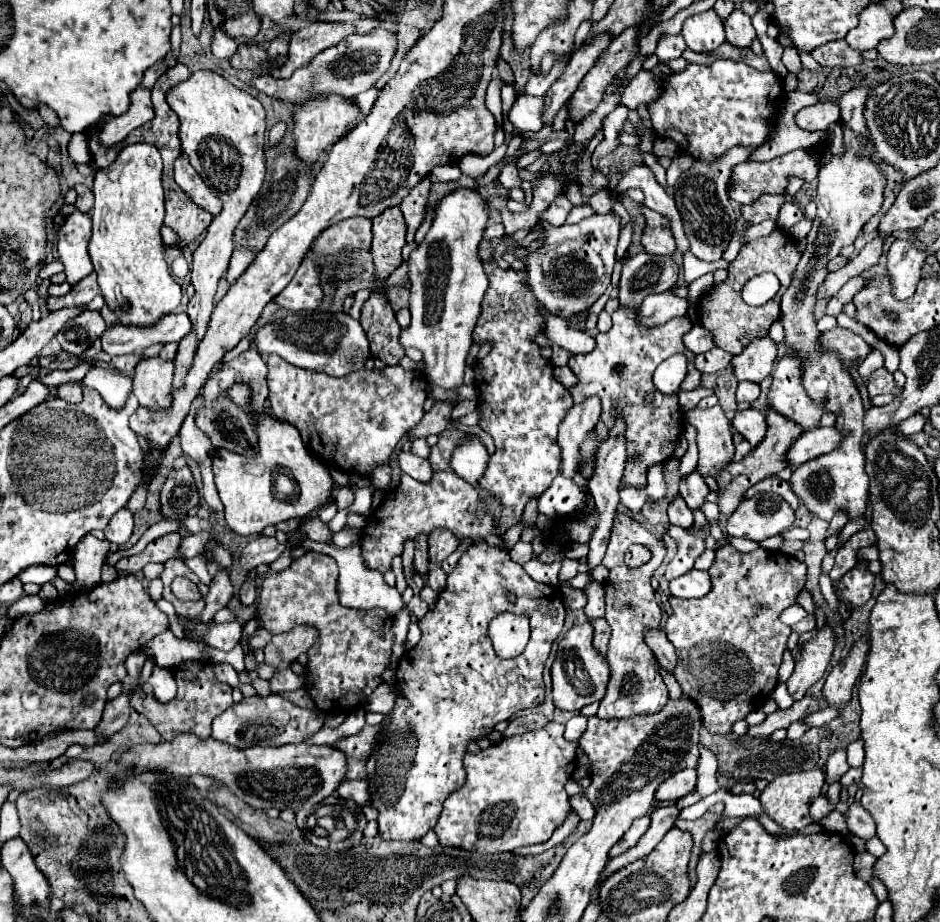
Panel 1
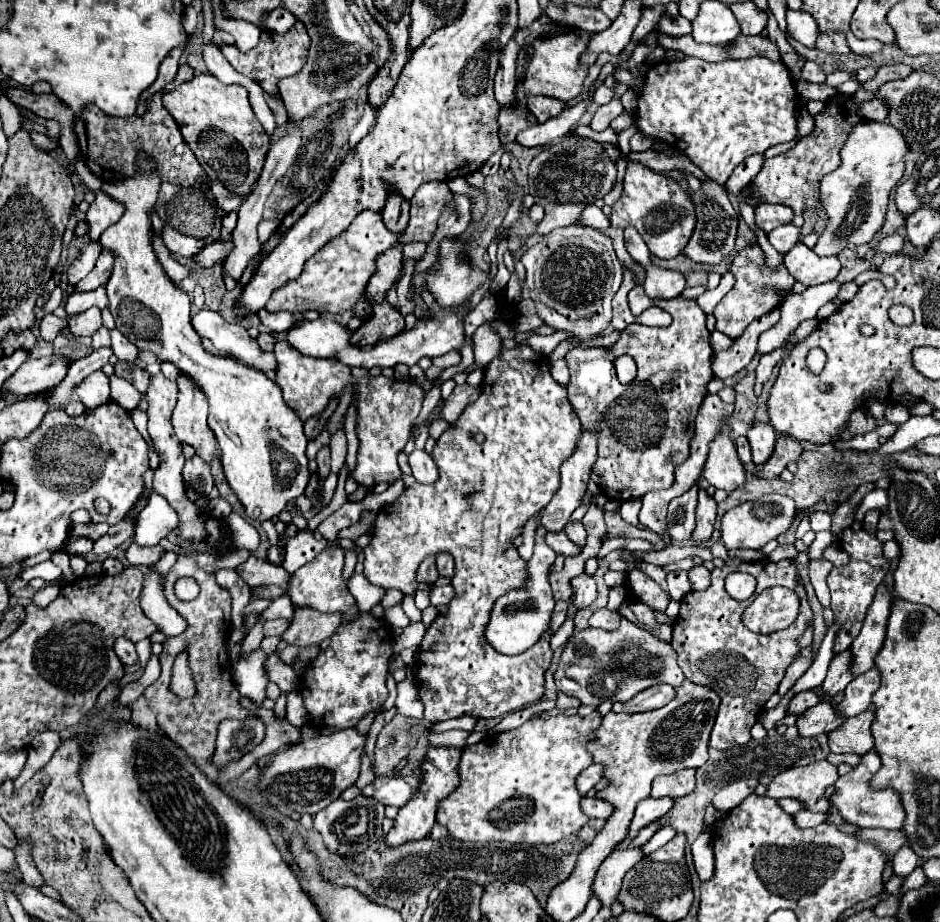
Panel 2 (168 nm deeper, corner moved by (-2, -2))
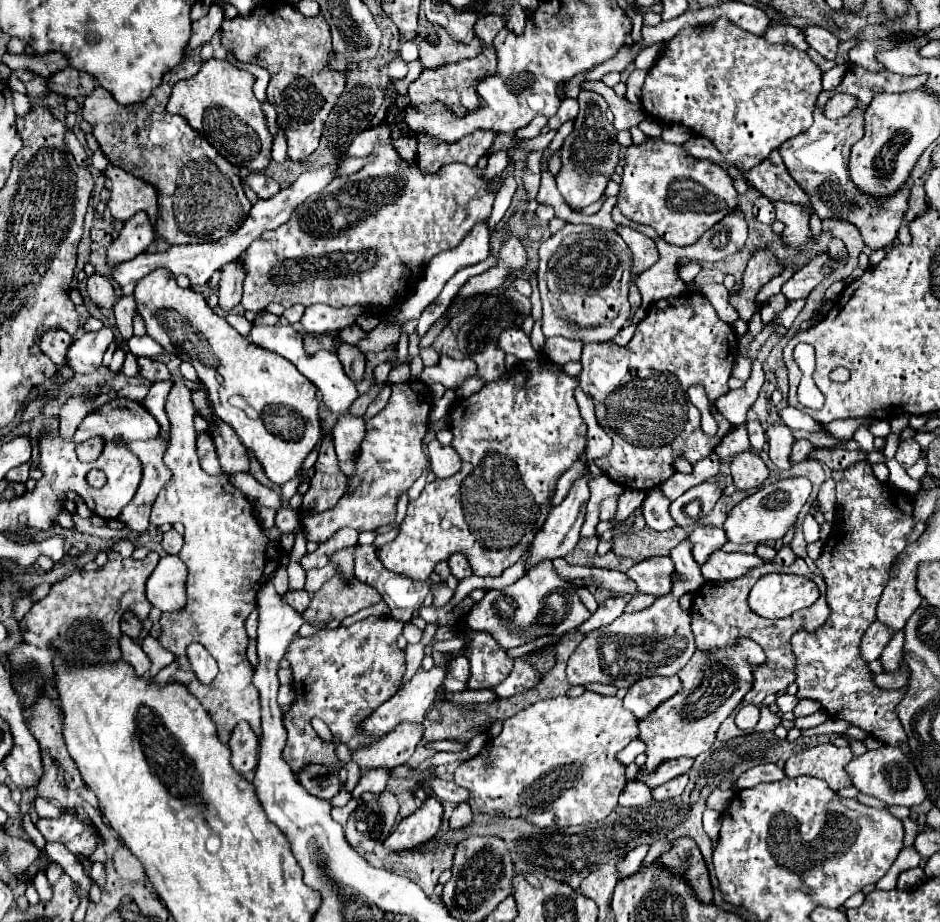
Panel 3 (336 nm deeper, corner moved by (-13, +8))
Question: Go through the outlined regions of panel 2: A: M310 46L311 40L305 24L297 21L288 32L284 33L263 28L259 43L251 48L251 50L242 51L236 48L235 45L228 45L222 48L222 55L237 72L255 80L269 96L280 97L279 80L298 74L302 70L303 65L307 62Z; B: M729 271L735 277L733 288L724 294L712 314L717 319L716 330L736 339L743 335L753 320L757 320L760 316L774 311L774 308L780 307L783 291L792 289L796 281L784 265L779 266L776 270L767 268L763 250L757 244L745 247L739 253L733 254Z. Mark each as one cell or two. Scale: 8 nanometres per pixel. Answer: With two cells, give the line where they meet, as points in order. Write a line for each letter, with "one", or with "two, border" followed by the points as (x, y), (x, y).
A: one
B: one

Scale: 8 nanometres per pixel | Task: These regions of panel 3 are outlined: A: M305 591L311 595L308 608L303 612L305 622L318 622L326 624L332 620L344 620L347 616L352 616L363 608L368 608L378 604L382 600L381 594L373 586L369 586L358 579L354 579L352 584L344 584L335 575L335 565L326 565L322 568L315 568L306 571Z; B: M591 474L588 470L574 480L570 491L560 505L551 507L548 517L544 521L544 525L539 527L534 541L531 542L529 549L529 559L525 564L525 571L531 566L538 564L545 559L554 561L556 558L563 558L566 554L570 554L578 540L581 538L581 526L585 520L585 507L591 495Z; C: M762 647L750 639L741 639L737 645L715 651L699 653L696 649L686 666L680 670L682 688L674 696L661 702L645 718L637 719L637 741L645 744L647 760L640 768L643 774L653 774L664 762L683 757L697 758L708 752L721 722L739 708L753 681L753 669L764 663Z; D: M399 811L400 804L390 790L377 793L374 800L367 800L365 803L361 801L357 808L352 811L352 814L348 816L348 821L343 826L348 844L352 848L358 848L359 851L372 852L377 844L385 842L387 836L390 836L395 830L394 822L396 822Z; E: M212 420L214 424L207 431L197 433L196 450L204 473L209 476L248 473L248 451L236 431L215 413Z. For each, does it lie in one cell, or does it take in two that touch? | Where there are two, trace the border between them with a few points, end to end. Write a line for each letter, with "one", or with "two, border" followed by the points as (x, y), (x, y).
A: two, border (335, 576), (330, 577), (311, 595)
B: one
C: one
D: one
E: two, border (208, 430), (219, 466), (223, 472)

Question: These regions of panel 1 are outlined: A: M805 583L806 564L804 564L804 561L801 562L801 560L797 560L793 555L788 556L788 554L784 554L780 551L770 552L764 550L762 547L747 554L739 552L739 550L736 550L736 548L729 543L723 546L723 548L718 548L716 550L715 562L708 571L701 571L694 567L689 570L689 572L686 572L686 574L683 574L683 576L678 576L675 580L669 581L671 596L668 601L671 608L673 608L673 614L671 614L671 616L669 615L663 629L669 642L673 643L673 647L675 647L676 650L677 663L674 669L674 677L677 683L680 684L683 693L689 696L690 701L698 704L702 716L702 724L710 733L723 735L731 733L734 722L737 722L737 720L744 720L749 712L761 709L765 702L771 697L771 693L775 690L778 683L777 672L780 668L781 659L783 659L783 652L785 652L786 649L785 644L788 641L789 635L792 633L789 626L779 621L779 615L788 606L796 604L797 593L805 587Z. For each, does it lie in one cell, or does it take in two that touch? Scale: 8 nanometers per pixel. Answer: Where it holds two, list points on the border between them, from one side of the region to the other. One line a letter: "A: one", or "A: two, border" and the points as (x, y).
A: two, border (708, 571), (711, 587), (706, 594), (692, 598), (670, 597)

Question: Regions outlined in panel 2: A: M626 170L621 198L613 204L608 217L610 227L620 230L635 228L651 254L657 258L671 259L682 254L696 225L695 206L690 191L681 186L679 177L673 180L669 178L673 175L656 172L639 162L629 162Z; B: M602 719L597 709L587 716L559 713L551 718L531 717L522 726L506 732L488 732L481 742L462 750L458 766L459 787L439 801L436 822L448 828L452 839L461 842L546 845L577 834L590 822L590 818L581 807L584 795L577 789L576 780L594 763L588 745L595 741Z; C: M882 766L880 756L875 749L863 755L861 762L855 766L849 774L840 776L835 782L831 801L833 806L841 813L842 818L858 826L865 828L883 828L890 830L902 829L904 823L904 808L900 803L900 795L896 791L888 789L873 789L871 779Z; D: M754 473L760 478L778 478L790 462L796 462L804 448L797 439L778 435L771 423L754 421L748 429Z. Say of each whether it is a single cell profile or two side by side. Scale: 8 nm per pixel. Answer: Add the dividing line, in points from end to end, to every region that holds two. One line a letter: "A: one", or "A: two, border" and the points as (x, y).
A: one
B: one
C: one
D: two, border (778, 435), (770, 456), (763, 464), (755, 467)

